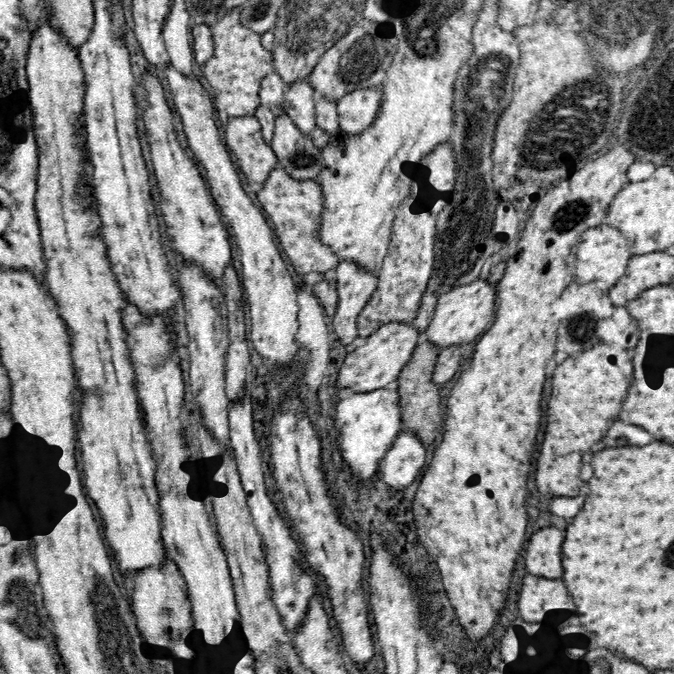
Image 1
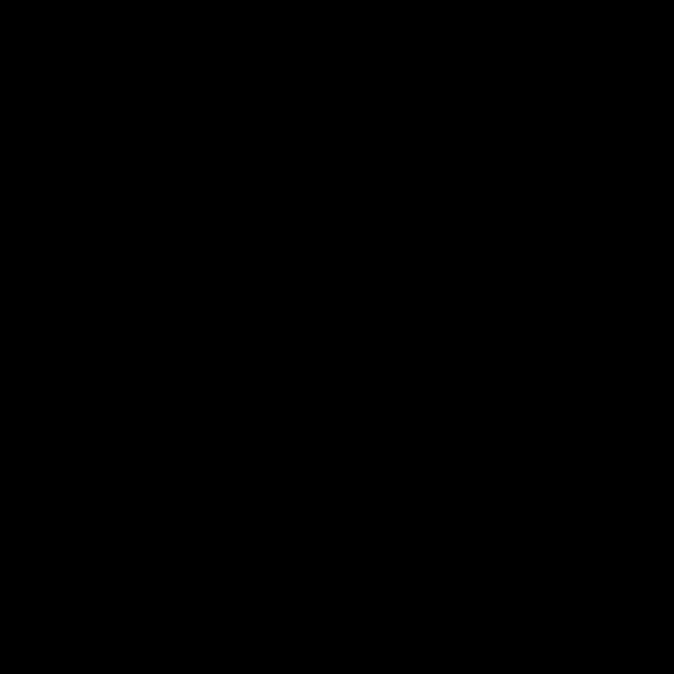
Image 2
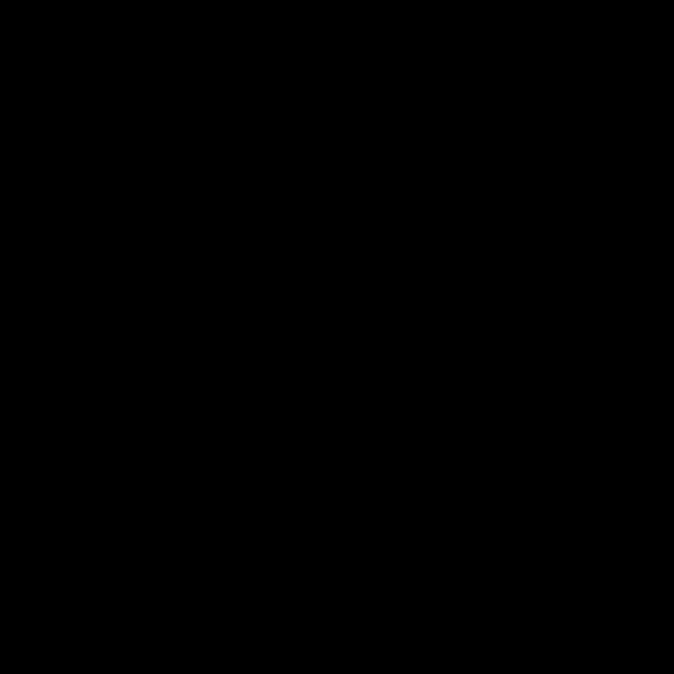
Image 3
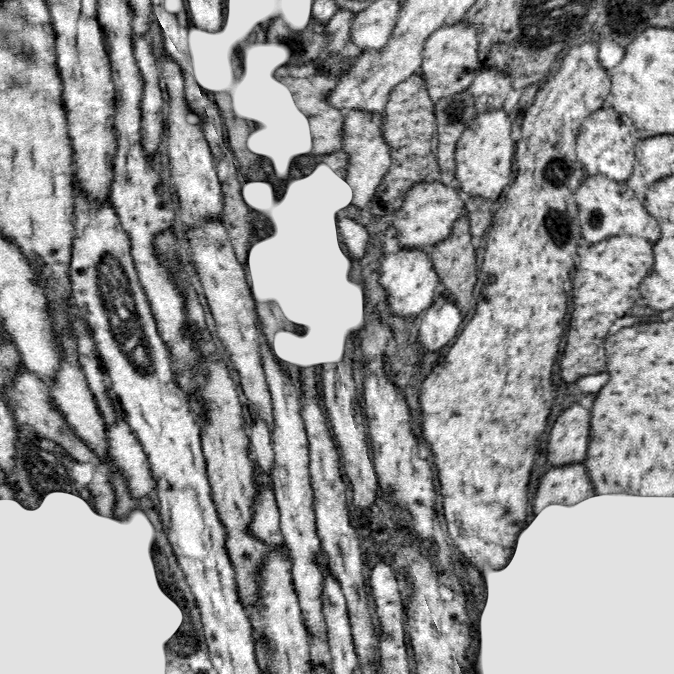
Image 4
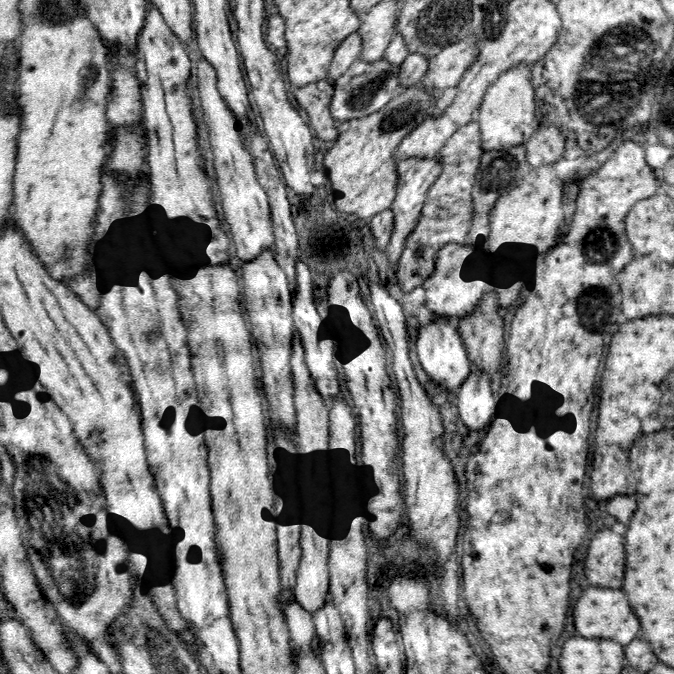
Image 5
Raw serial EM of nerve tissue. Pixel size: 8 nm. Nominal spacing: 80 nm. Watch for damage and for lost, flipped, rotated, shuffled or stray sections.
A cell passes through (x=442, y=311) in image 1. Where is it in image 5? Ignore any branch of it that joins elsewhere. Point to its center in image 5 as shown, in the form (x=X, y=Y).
(x=526, y=221)

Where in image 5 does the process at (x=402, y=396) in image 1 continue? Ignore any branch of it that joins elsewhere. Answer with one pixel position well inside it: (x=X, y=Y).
(x=482, y=336)

